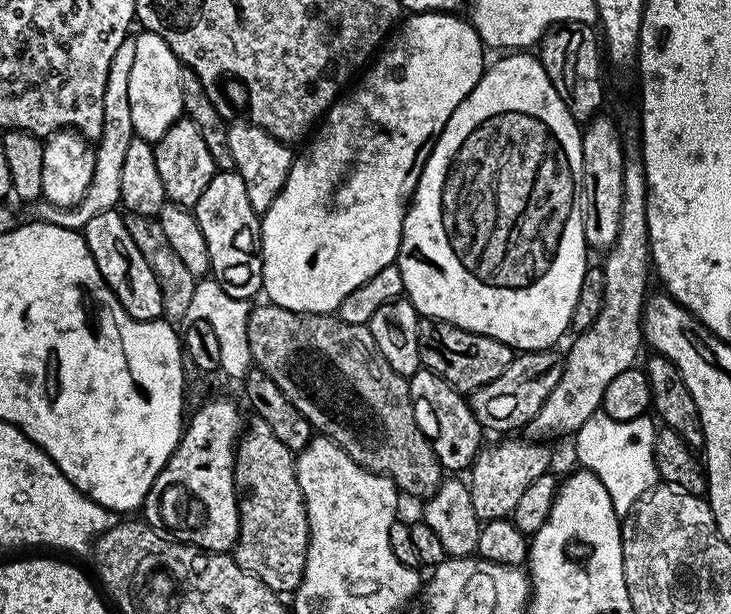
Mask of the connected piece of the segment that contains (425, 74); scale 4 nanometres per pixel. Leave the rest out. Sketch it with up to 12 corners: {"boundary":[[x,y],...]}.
{"boundary":[[417,12],[328,109],[260,221],[262,292],[332,314],[486,71]]}

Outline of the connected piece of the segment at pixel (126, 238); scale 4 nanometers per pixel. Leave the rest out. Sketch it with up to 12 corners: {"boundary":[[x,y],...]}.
{"boundary":[[94,214],[84,241],[126,314],[159,320],[158,278],[124,216]]}

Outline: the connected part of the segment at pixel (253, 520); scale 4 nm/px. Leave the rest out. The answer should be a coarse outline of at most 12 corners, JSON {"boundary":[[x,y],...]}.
{"boundary":[[253,419],[236,446],[236,565],[302,582],[310,526],[294,454]]}

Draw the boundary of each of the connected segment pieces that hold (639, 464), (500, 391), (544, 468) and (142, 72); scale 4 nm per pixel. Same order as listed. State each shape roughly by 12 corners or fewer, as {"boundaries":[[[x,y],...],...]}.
{"boundaries":[[[598,411],[574,433],[579,467],[622,518],[658,483],[657,421]],[[556,350],[520,352],[470,393],[481,429],[512,434],[562,378]],[[536,438],[481,447],[467,481],[477,518],[511,517],[552,452]],[[135,37],[130,118],[158,141],[184,116],[179,58]]]}

